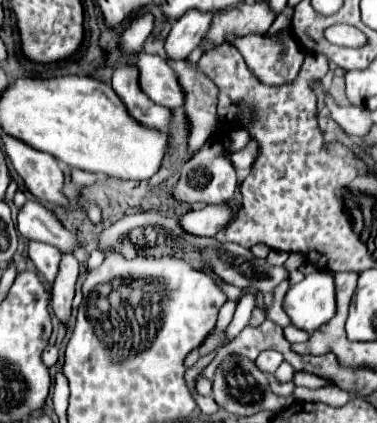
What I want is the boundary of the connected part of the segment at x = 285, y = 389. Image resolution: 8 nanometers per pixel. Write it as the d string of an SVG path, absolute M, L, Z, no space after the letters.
M268 375L268 379L270 379L272 391L274 391L276 395L280 395L280 397L290 397L290 395L292 395L292 391L294 391L294 383L292 383L292 381L290 381L290 383L278 383L278 381L274 379L274 375Z

